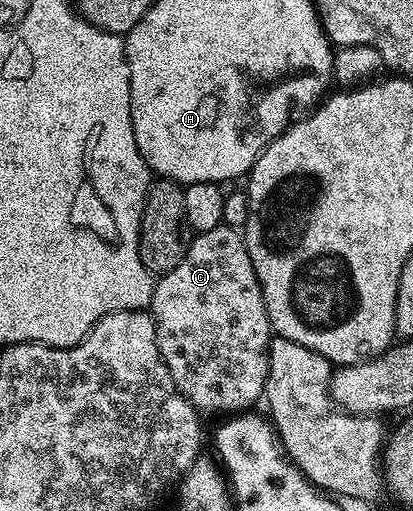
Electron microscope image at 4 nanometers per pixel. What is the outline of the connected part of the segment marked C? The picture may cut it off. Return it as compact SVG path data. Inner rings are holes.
M218 225L213 227L213 231L205 231L204 233L195 233L190 238L185 255L181 259L181 263L177 263L177 267L173 267L173 271L162 274L156 280L155 290L151 296L151 304L149 312L155 330L157 331L157 347L161 351L161 359L165 363L165 367L169 367L169 375L173 379L173 383L177 387L177 391L181 391L181 395L189 402L200 414L206 413L227 413L223 415L238 415L244 411L250 410L255 400L263 397L263 388L267 382L269 375L269 349L271 347L271 338L273 330L271 328L271 320L267 314L265 307L265 299L263 298L263 288L257 279L257 271L253 271L253 259L249 259L249 251L244 234L237 229L231 229L228 225Z

